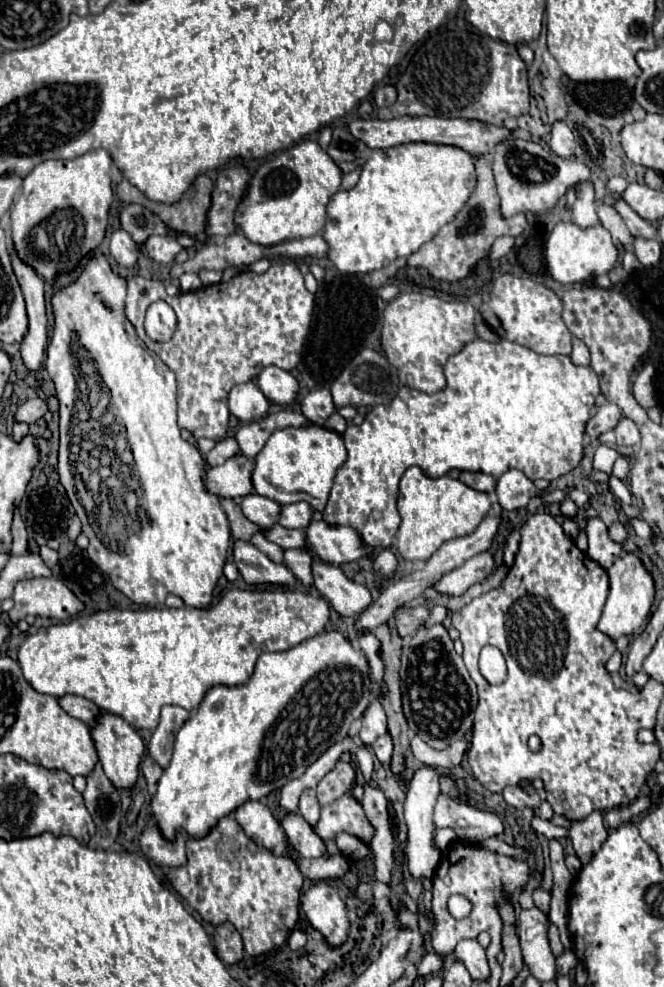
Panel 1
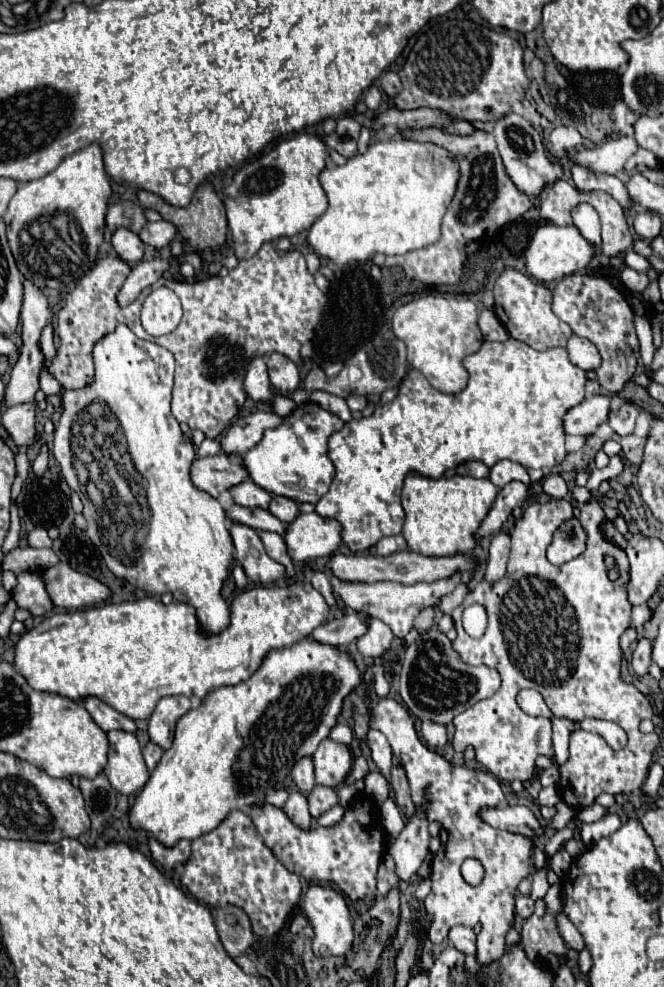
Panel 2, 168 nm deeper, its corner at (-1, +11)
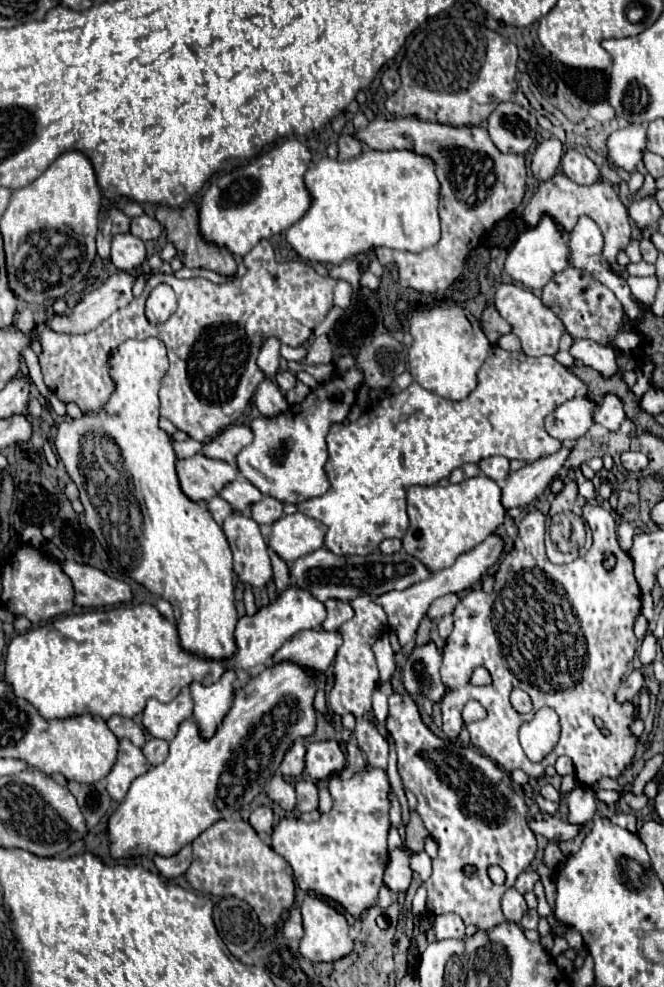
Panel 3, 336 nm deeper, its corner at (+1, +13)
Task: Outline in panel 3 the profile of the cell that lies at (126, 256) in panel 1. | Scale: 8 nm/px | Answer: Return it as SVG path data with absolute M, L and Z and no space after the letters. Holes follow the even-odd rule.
M117 234L111 240L111 262L125 272L139 268L145 262L145 244L133 234Z

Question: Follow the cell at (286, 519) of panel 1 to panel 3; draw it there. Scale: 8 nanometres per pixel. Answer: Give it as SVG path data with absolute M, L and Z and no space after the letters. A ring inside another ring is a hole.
M265 496L261 502L255 504L255 508L251 508L251 518L255 518L257 524L273 524L281 516L283 516L283 504L271 496Z

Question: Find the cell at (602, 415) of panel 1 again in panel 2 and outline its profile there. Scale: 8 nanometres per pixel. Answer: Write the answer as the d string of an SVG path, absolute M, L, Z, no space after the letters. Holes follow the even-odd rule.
M609 394L589 396L583 400L583 404L577 404L567 412L563 418L563 428L567 434L593 434L595 428L609 418Z

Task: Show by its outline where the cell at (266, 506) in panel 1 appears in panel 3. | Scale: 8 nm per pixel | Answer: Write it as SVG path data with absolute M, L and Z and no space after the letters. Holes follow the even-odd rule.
M237 478L229 484L225 484L225 488L219 492L219 496L223 500L227 500L233 510L237 510L245 516L249 516L251 506L263 498L263 494L245 478Z

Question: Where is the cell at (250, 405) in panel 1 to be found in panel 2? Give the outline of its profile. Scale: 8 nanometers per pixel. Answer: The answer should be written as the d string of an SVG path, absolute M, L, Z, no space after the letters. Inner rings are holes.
M255 358L249 364L249 370L245 374L245 392L255 402L271 402L275 398L275 392L271 390L271 382L267 376L267 366L263 358Z

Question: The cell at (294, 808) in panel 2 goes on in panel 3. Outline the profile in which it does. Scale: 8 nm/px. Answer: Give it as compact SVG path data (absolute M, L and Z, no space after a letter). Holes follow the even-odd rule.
M275 774L269 784L267 784L267 796L279 804L285 812L293 812L295 806L297 806L297 800L295 800L295 790L293 790L293 784L287 782L281 774Z

